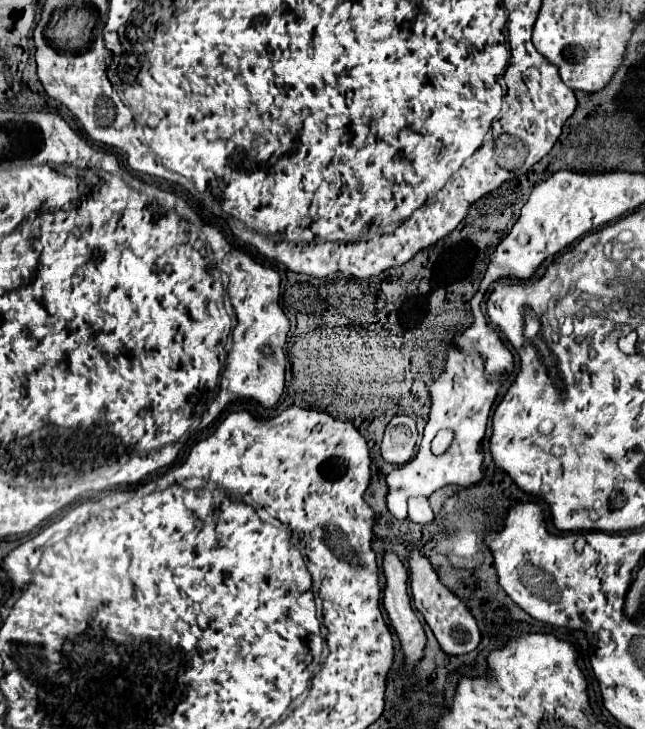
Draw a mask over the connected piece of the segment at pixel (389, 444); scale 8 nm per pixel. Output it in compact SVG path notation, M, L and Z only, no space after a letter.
M396 416L386 426L384 440L382 440L382 458L394 466L406 464L412 454L418 440L416 422L410 416Z

